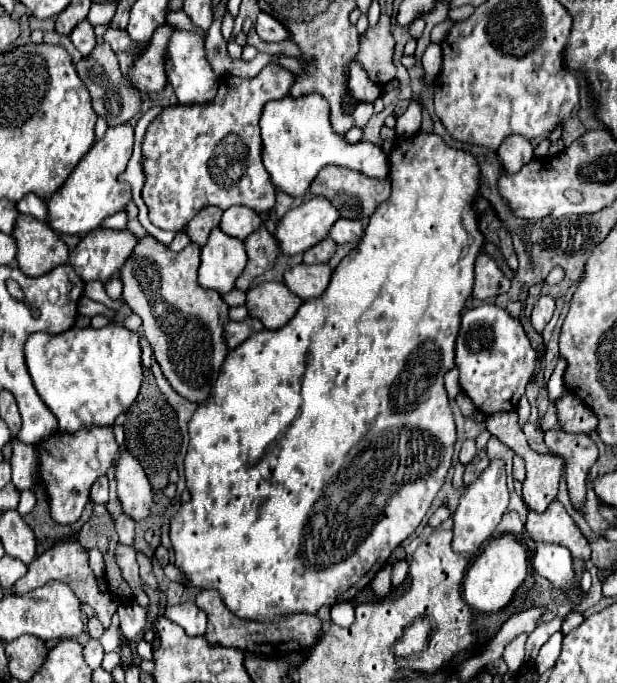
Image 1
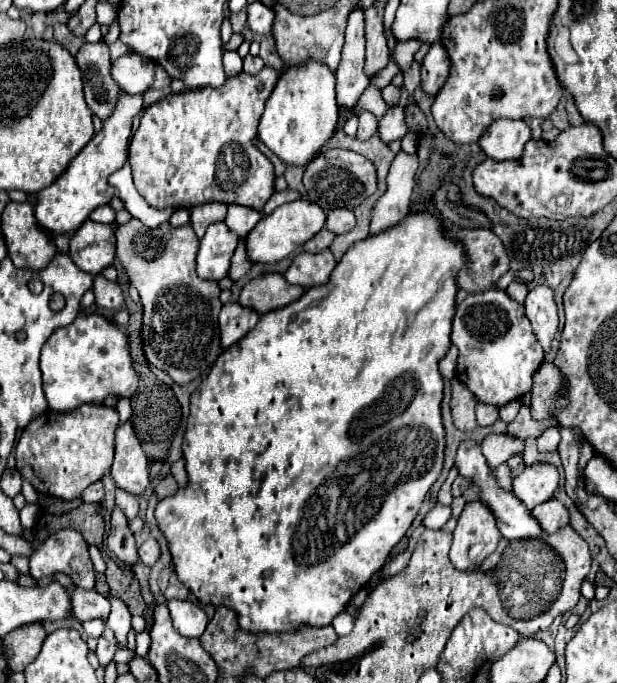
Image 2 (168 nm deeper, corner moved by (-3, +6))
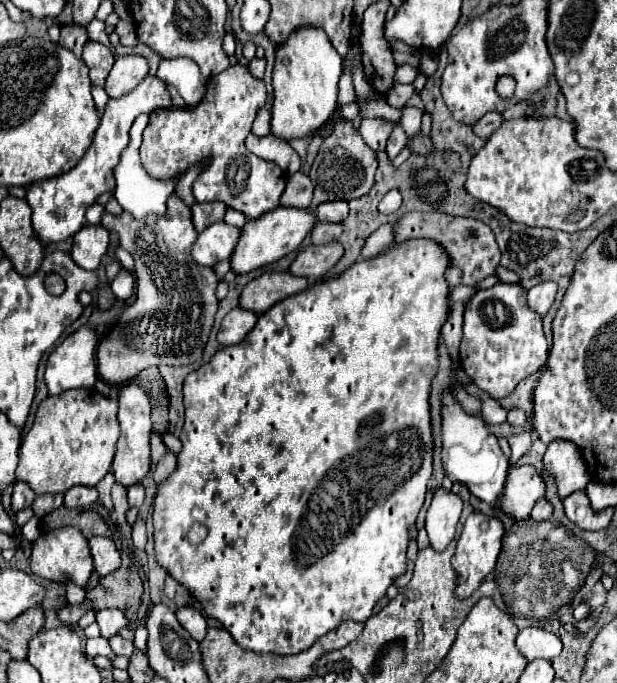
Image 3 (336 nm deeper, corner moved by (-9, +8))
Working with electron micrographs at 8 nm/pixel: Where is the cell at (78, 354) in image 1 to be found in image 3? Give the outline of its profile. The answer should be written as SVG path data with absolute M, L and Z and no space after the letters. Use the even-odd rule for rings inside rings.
M80 326L70 336L66 336L62 344L58 344L52 350L52 354L48 356L46 374L44 374L50 396L58 396L58 394L62 394L66 390L78 390L78 388L92 390L96 386L98 368L94 364L94 348L98 348L98 342L100 342L100 336L98 336L98 332L94 328Z

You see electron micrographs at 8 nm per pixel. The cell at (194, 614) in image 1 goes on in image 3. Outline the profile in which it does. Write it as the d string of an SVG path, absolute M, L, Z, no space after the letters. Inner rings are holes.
M182 606L176 610L176 618L198 642L204 640L206 632L208 632L208 624L200 610L196 610L194 606Z

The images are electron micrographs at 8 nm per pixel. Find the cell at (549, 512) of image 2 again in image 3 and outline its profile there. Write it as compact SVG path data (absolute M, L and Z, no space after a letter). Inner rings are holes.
M540 500L536 506L534 506L534 512L530 514L532 520L538 520L538 522L544 522L544 520L550 520L554 514L554 508L548 500Z

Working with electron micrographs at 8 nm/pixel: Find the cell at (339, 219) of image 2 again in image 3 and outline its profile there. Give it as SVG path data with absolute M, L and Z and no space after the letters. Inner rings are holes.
M334 200L330 204L320 204L316 208L316 214L318 214L318 220L322 222L342 222L350 214L350 208L348 208L348 202Z

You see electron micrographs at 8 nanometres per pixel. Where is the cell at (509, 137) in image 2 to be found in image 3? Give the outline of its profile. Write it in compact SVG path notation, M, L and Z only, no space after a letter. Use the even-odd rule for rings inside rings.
M490 112L490 114L486 114L486 116L482 116L480 120L478 120L478 124L474 124L474 134L476 136L480 136L480 138L484 138L484 140L488 140L502 124L504 124L506 120L502 118L502 114L498 114L498 112Z

